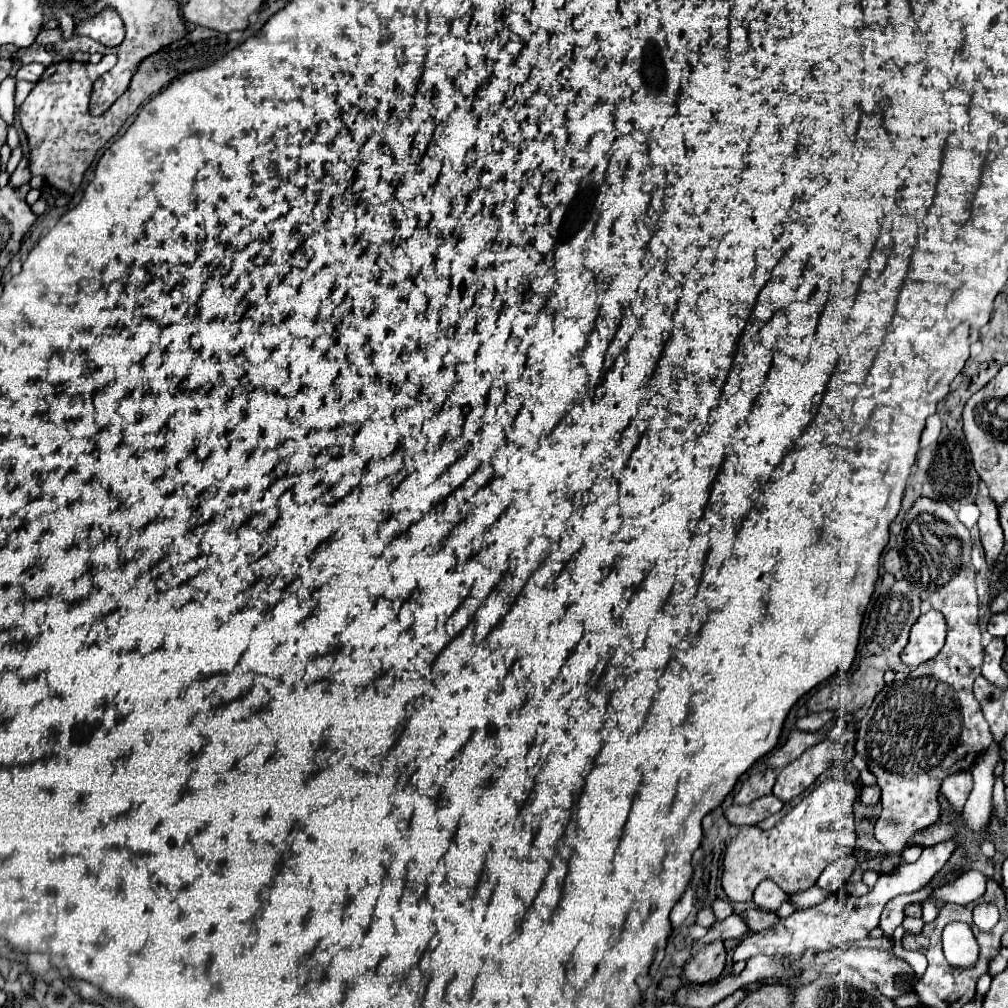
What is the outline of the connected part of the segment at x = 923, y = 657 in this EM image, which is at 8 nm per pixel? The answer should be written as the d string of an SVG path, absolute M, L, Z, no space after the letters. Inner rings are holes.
M930 609L928 613L920 615L920 619L912 625L910 641L902 651L902 663L918 667L920 663L936 657L944 647L946 639L946 621L940 611Z

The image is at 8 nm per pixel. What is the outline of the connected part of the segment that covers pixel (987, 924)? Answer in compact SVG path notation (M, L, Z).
M982 903L974 907L974 925L982 931L992 929L1000 921L998 917L1000 917L1000 911L992 903Z

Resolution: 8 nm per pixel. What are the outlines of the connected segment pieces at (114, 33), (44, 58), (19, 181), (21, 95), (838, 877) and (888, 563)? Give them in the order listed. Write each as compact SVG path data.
M102 9L96 15L80 19L76 23L76 33L92 37L106 47L116 47L124 41L124 23L114 9Z
M35 42L27 49L18 50L13 58L14 65L9 76L14 77L16 71L20 68L20 65L22 65L23 62L48 63L48 65L51 65L63 60L65 60L65 58L57 54L51 55L51 53L47 52L42 45Z
M22 159L20 165L16 167L14 175L10 177L10 187L22 187L22 185L26 185L28 181L30 181L30 171L28 171L28 167L26 167L26 159Z
M18 81L16 83L16 107L22 105L22 101L28 97L32 87L34 87L34 83L30 83L30 81Z
M856 855L840 859L840 861L828 865L822 871L822 875L820 875L820 879L816 883L822 885L822 889L830 889L832 893L836 893L840 887L844 887L848 883L848 879L854 873L854 869L858 867L858 863L860 863L860 859Z
M890 549L886 555L884 555L884 569L888 573L898 573L900 571L900 555L896 549Z

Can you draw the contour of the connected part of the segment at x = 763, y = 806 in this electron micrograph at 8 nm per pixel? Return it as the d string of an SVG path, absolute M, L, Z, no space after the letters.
M766 795L752 801L750 805L732 805L726 811L726 819L732 825L758 825L760 821L778 813L782 807L784 803L780 799L776 799L774 795Z

